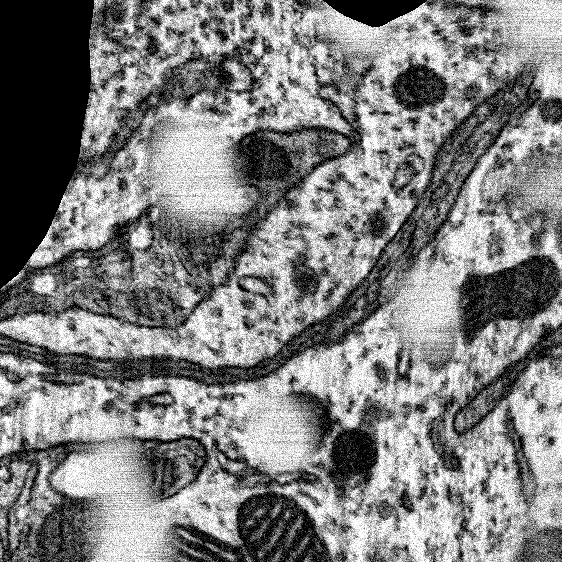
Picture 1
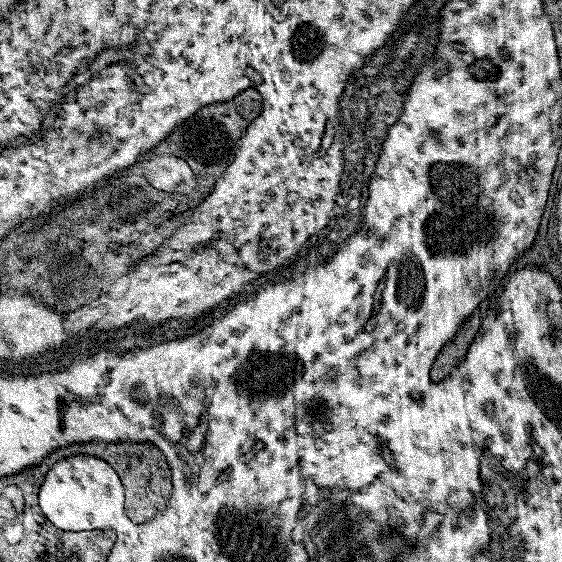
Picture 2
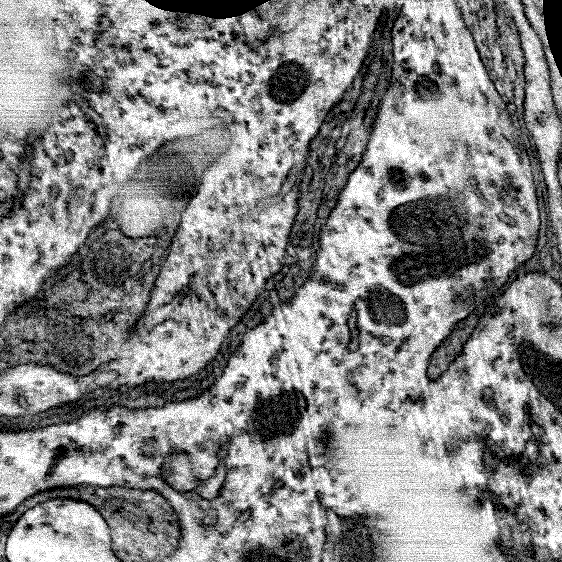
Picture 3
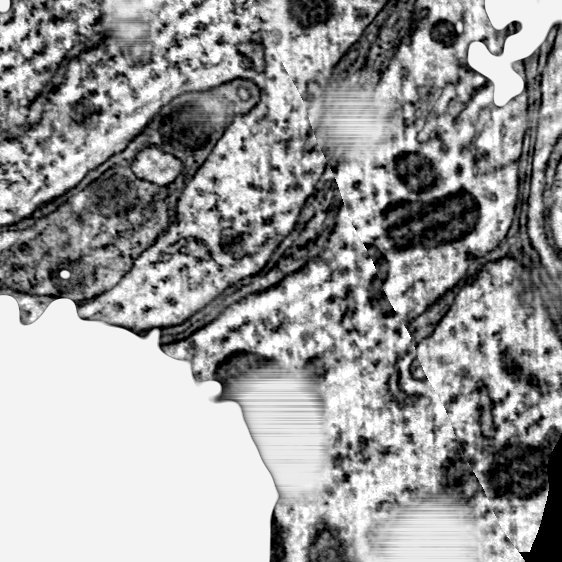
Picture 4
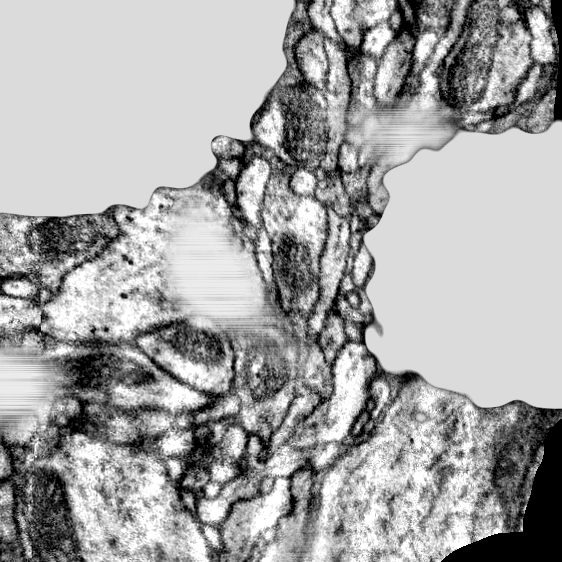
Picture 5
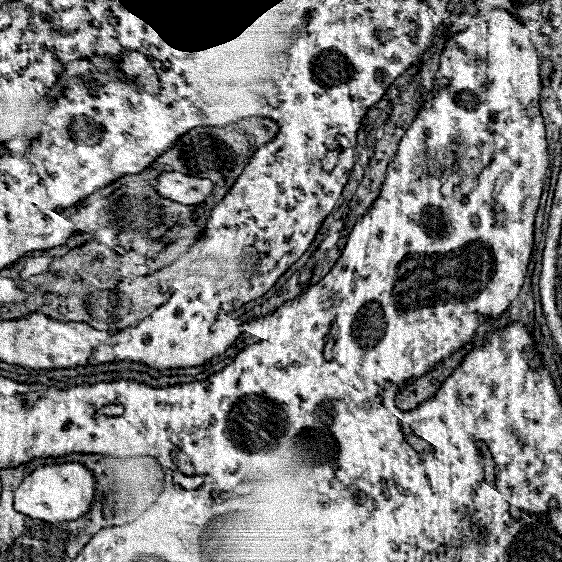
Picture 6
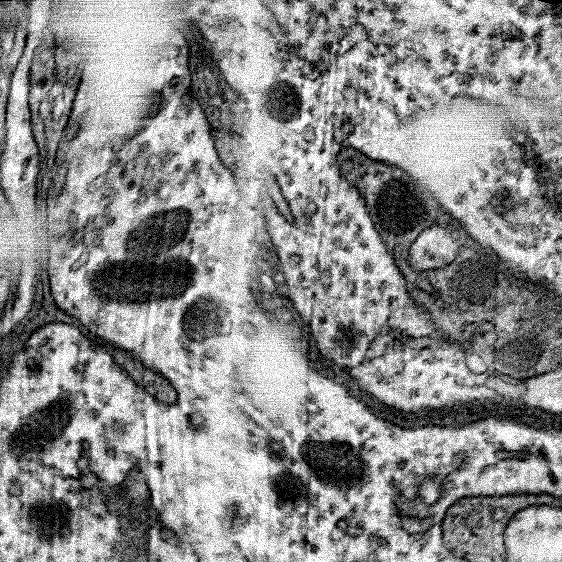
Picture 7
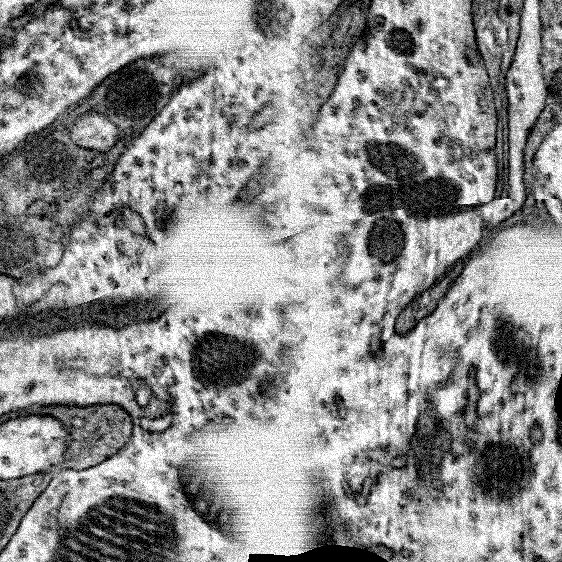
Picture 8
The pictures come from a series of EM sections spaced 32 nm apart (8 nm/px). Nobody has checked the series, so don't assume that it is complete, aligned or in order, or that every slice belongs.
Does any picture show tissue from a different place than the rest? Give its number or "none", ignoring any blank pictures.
5

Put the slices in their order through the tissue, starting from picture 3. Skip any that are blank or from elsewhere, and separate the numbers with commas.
3, 2, 7, 8, 4, 6, 1

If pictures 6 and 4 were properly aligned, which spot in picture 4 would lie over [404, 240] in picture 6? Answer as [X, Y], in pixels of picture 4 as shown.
[384, 191]

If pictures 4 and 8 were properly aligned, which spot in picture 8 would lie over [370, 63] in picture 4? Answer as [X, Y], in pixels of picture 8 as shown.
[326, 62]

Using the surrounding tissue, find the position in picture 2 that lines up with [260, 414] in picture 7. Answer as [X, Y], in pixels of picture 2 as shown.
[348, 347]

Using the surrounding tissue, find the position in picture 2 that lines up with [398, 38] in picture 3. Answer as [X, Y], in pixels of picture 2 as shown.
[450, 19]

